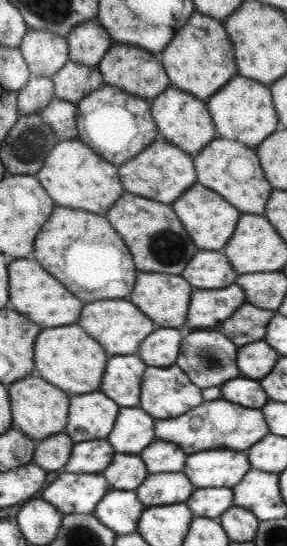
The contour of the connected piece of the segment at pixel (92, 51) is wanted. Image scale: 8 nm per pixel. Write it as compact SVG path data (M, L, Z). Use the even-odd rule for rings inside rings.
M97 18L81 22L67 32L67 59L85 66L96 66L113 41Z

